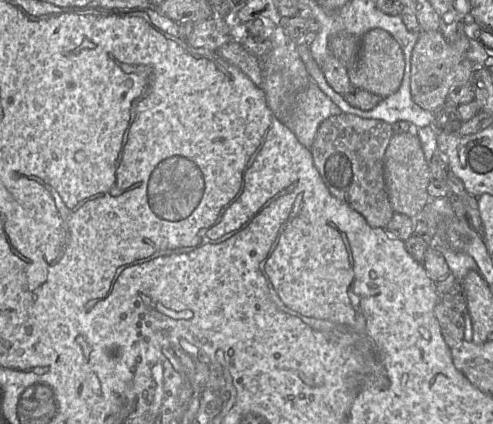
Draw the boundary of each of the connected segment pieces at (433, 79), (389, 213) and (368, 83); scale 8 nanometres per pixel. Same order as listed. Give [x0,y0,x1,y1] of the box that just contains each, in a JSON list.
[[411,30,475,114],[310,112,395,228],[349,28,405,97]]

